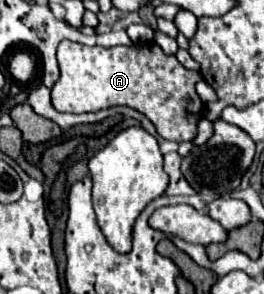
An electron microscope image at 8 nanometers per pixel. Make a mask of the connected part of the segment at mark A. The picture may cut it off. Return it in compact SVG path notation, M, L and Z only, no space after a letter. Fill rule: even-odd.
M61 41L57 47L57 61L61 69L59 81L51 89L51 103L61 113L89 113L101 111L115 105L127 105L143 113L157 129L163 139L169 141L191 141L195 137L195 125L201 119L203 103L195 93L195 83L201 79L197 71L187 71L175 55L165 55L155 41L127 47L87 47L73 41Z

